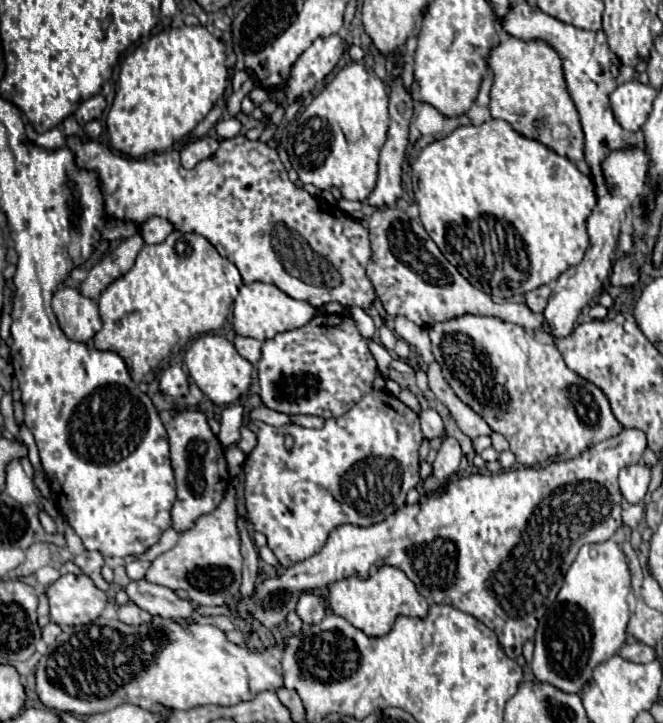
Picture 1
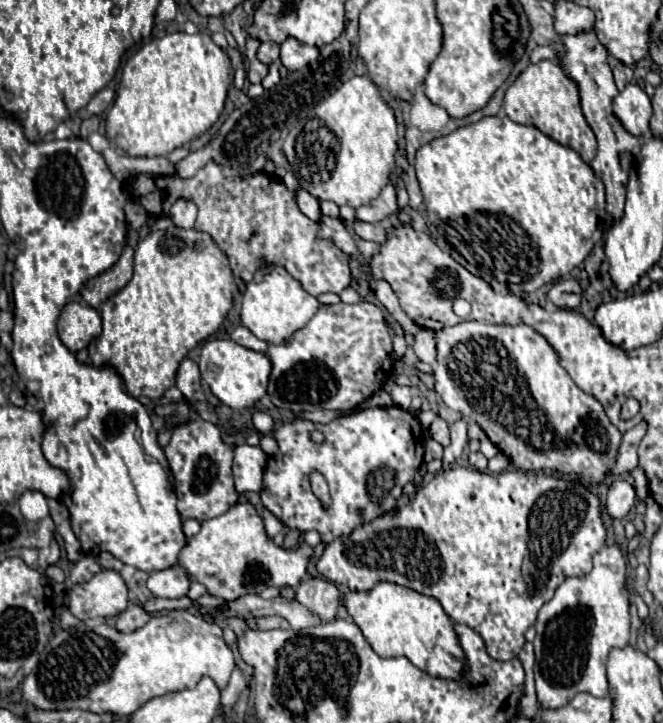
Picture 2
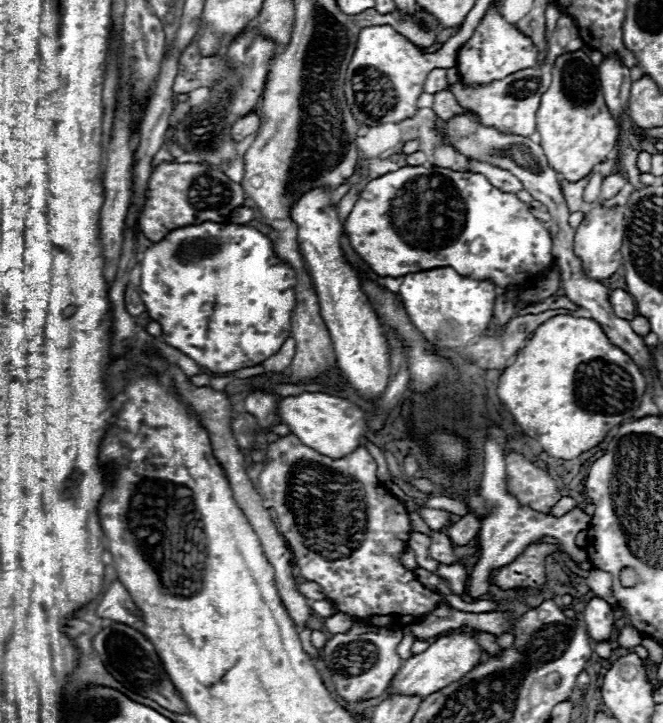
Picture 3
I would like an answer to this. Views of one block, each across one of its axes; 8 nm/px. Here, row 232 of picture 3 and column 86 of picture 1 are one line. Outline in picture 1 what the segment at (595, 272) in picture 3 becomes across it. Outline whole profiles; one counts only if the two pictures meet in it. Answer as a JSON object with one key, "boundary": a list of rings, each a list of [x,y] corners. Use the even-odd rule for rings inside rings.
{"boundary":[[[86,574],[60,576],[48,590],[50,618],[58,626],[78,626],[96,620],[110,602],[108,592],[94,586]]]}

